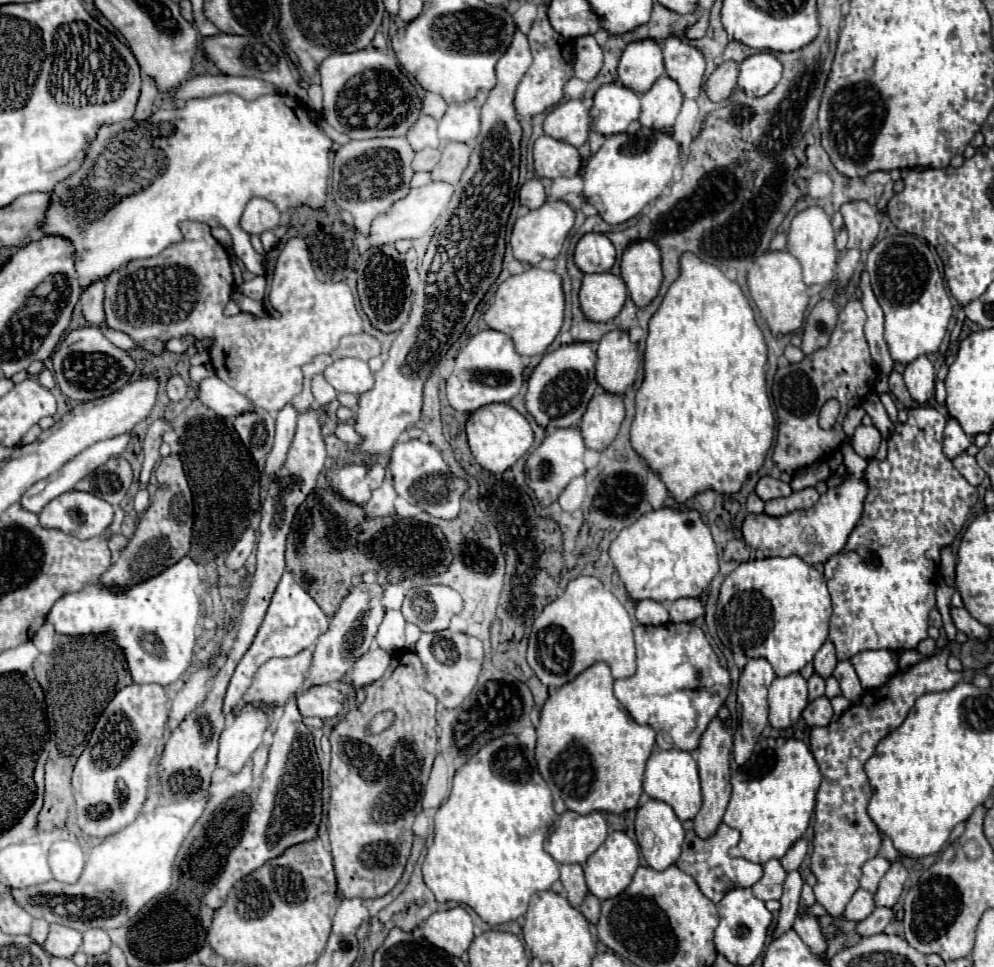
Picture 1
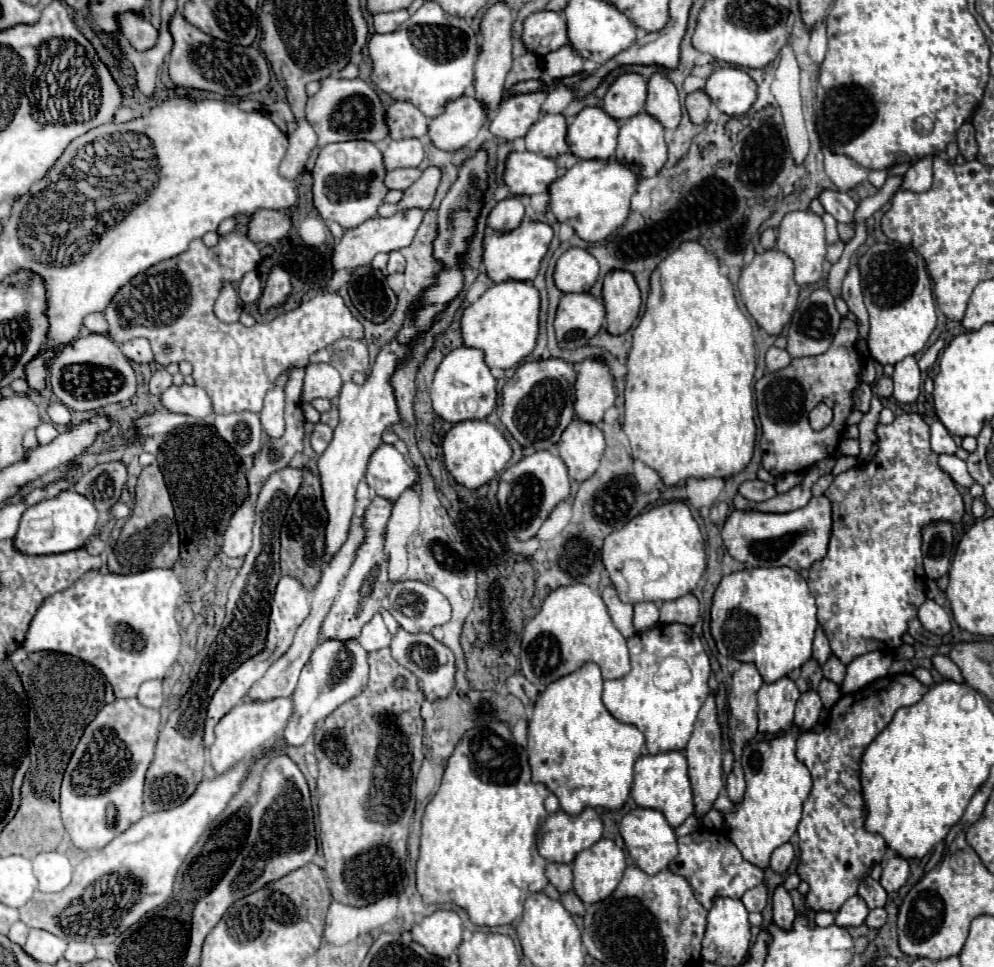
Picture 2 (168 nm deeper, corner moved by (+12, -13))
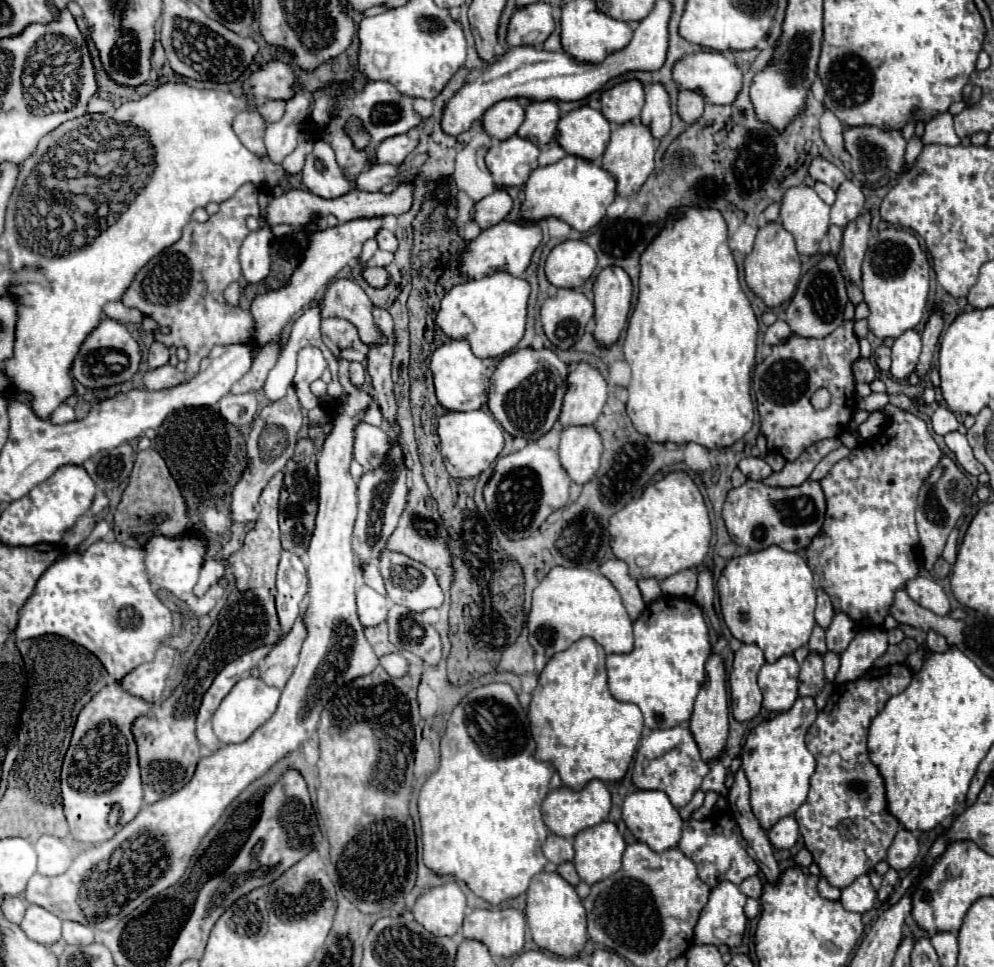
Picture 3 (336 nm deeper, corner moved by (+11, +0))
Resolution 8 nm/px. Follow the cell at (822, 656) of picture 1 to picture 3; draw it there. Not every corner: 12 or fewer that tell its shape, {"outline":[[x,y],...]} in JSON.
{"outline":[[817,590],[815,622],[827,628],[833,606],[825,590]]}

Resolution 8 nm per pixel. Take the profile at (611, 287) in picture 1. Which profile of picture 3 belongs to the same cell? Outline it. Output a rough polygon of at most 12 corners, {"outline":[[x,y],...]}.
{"outline":[[559,288],[541,306],[547,340],[573,348],[593,318],[593,302]]}

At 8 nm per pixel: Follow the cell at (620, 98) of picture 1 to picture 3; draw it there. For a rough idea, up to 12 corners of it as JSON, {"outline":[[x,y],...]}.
{"outline":[[581,106],[561,116],[559,146],[599,162],[609,122]]}

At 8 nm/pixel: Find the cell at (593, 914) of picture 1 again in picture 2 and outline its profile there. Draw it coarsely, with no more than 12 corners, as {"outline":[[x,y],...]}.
{"outline":[[574,891],[560,897],[564,909],[582,917],[586,911],[584,903]]}

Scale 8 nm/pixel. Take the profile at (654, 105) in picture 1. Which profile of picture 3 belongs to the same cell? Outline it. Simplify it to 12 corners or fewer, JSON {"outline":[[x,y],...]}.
{"outline":[[639,118],[611,126],[601,168],[629,198],[653,172],[657,140]]}

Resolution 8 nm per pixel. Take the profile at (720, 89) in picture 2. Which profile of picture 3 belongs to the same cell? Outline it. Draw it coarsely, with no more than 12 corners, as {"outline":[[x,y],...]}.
{"outline":[[705,50],[673,66],[679,88],[733,104],[741,70]]}

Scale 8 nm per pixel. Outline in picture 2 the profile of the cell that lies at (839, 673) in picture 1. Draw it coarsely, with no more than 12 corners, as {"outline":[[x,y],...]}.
{"outline":[[830,657],[822,667],[828,681],[844,681],[846,667],[836,657]]}

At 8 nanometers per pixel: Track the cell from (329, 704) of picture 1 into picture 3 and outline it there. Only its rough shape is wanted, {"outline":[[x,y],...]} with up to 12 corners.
{"outline":[[241,678],[213,714],[221,744],[245,742],[281,692]]}

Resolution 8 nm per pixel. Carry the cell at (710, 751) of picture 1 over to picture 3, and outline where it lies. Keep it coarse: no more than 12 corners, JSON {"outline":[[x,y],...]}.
{"outline":[[721,654],[705,664],[705,682],[689,728],[705,760],[721,756],[729,732]]}

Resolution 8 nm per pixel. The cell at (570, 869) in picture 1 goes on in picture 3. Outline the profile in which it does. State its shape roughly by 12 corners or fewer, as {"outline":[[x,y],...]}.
{"outline":[[549,834],[543,854],[553,864],[573,860],[573,842]]}

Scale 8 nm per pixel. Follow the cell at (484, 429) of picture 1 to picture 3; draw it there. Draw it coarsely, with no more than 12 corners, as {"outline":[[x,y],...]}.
{"outline":[[483,410],[447,412],[437,434],[453,478],[475,478],[503,450]]}

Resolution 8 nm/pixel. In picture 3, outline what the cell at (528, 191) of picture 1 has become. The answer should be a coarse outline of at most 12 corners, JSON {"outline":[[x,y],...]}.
{"outline":[[503,188],[475,202],[473,220],[495,226],[509,214],[513,200]]}

